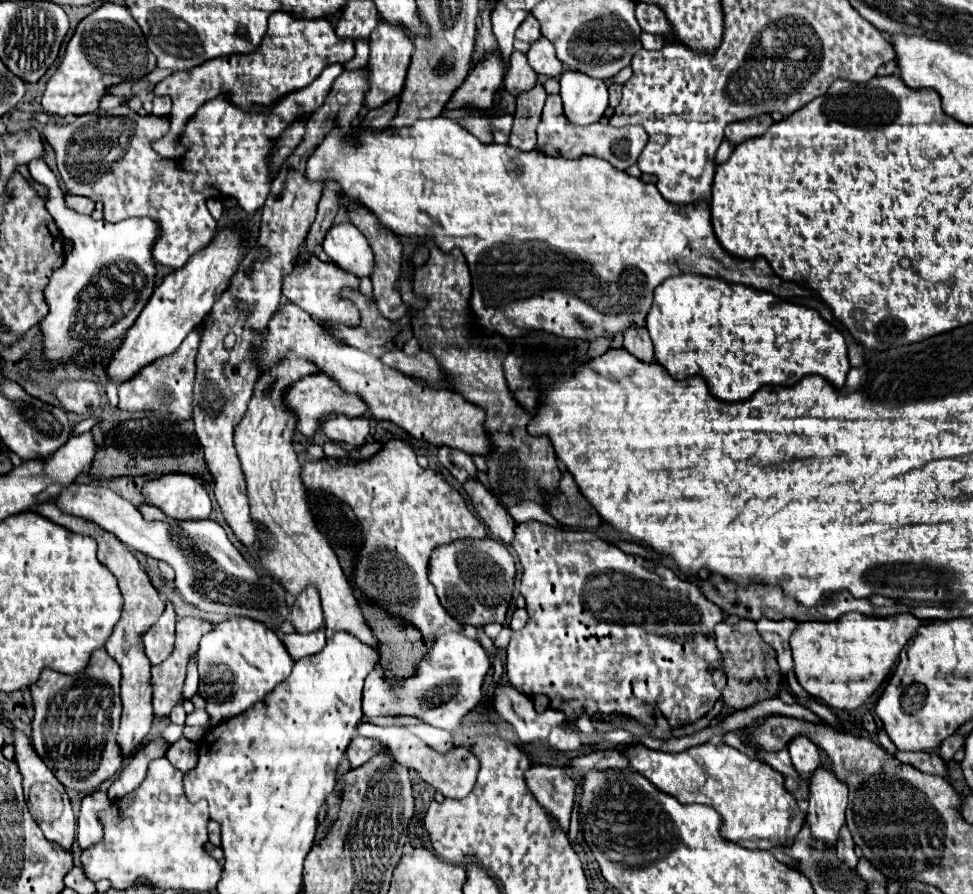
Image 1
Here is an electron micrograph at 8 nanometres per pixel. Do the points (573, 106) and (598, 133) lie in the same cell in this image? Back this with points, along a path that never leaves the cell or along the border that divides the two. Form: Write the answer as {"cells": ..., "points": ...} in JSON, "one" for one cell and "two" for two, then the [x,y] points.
{"cells":"two","points":[[559,95],[563,104],[563,115],[566,116],[567,121],[569,123],[578,125],[579,127],[586,127],[587,125],[599,122]]}

